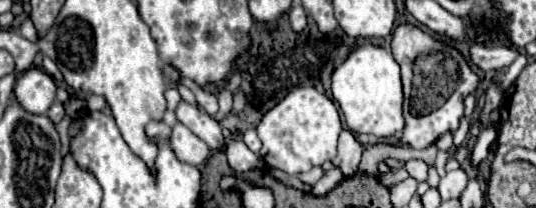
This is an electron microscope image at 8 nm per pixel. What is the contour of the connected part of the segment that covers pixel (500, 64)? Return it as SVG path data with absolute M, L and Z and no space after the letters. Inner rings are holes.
M475 44L471 48L471 60L481 70L509 68L517 56L519 56L519 50L511 44L499 44L499 46L477 46Z

